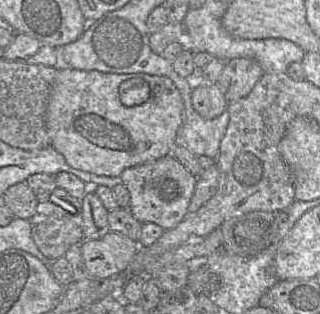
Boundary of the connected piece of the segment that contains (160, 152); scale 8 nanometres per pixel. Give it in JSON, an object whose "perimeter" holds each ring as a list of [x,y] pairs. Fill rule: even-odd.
{"perimeter":[[[60,67],[50,94],[46,127],[51,146],[64,156],[71,167],[99,176],[118,177],[129,167],[169,155],[177,142],[177,133],[183,119],[182,95],[174,82],[166,76],[115,74]]]}

